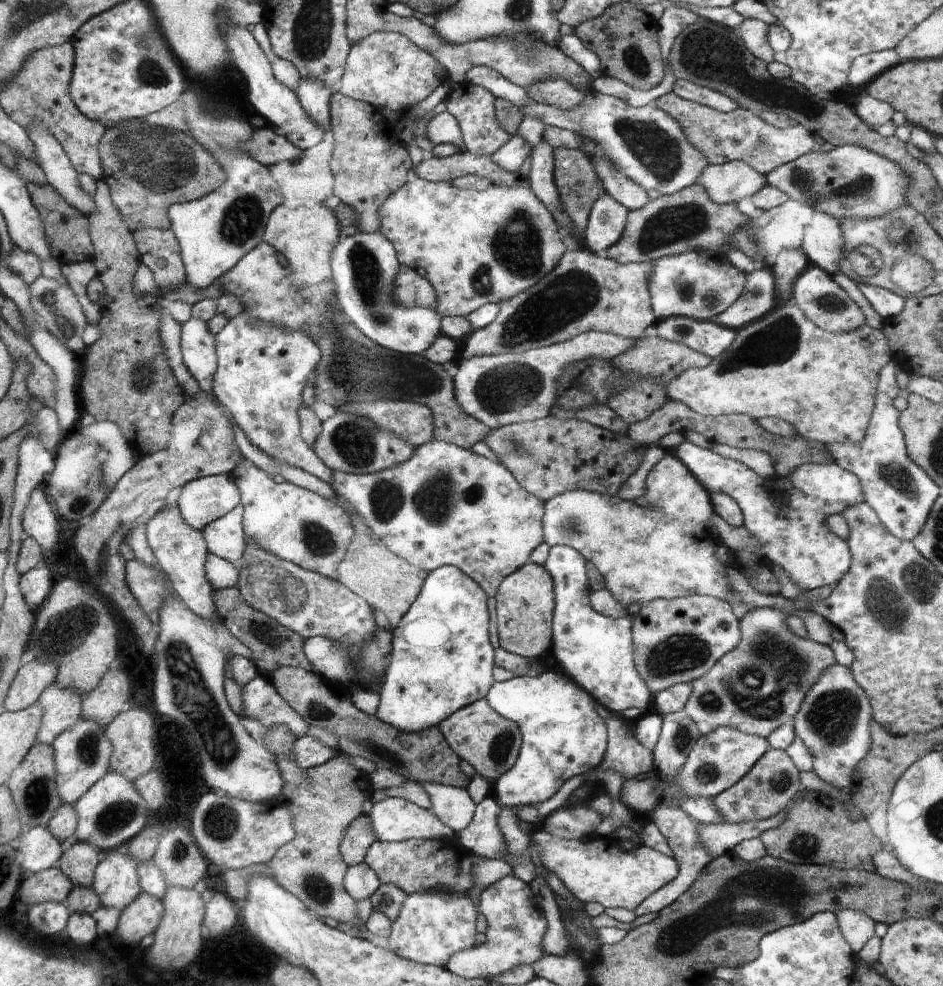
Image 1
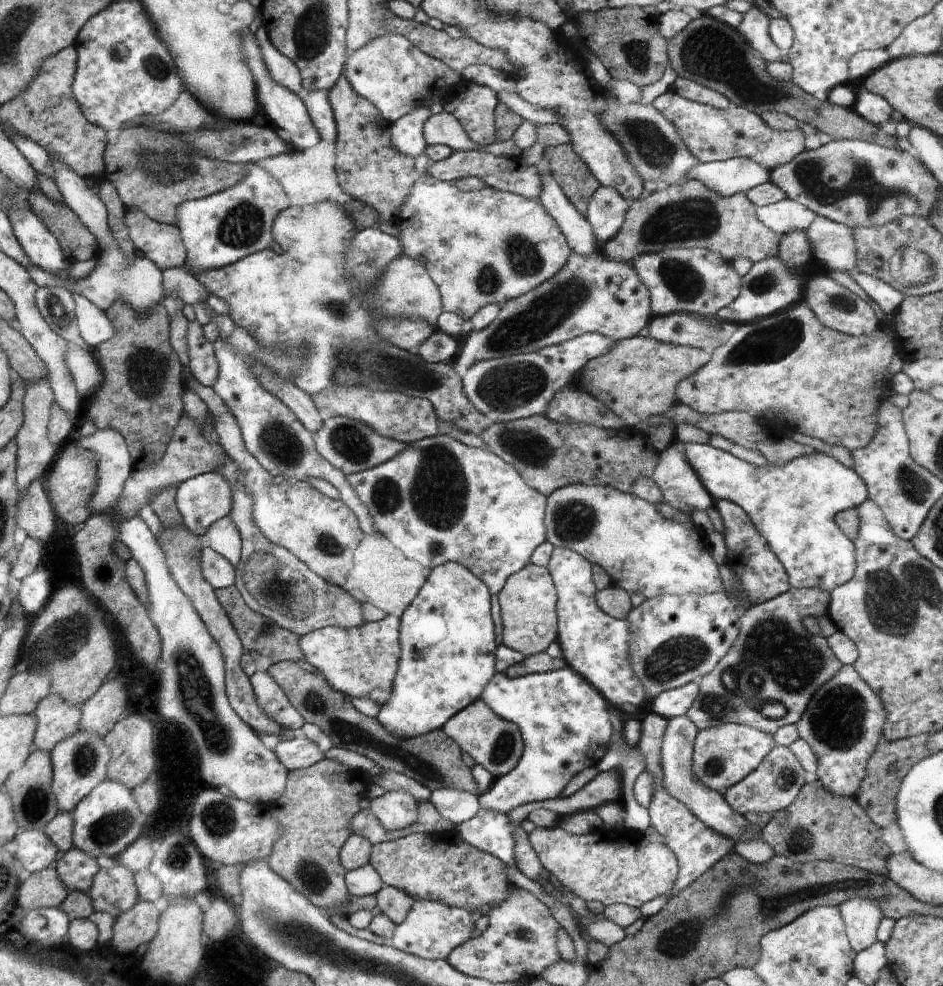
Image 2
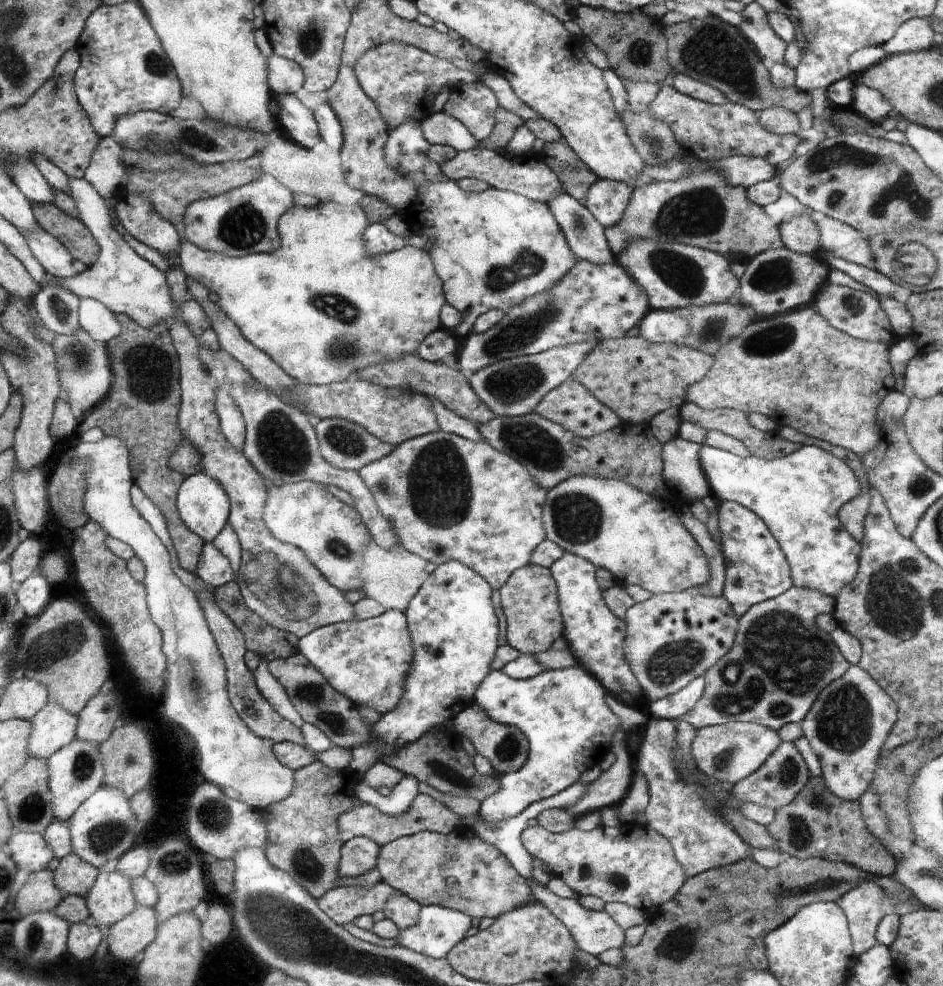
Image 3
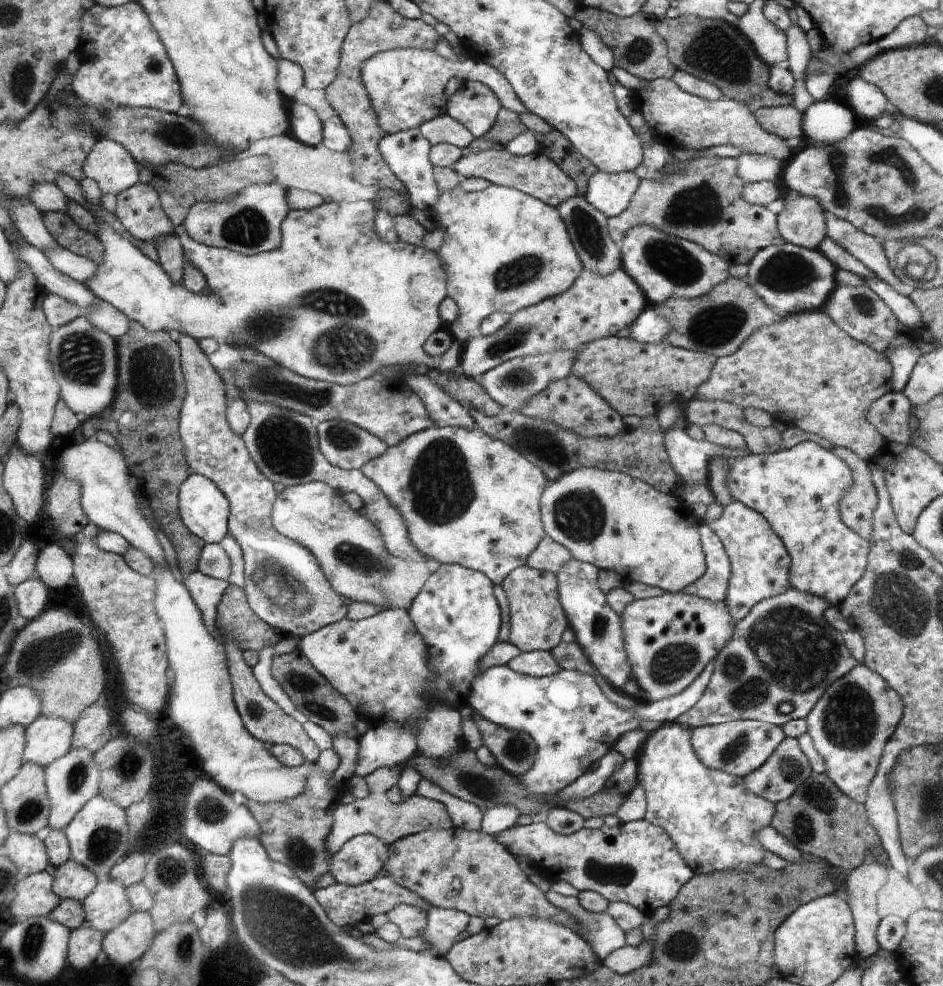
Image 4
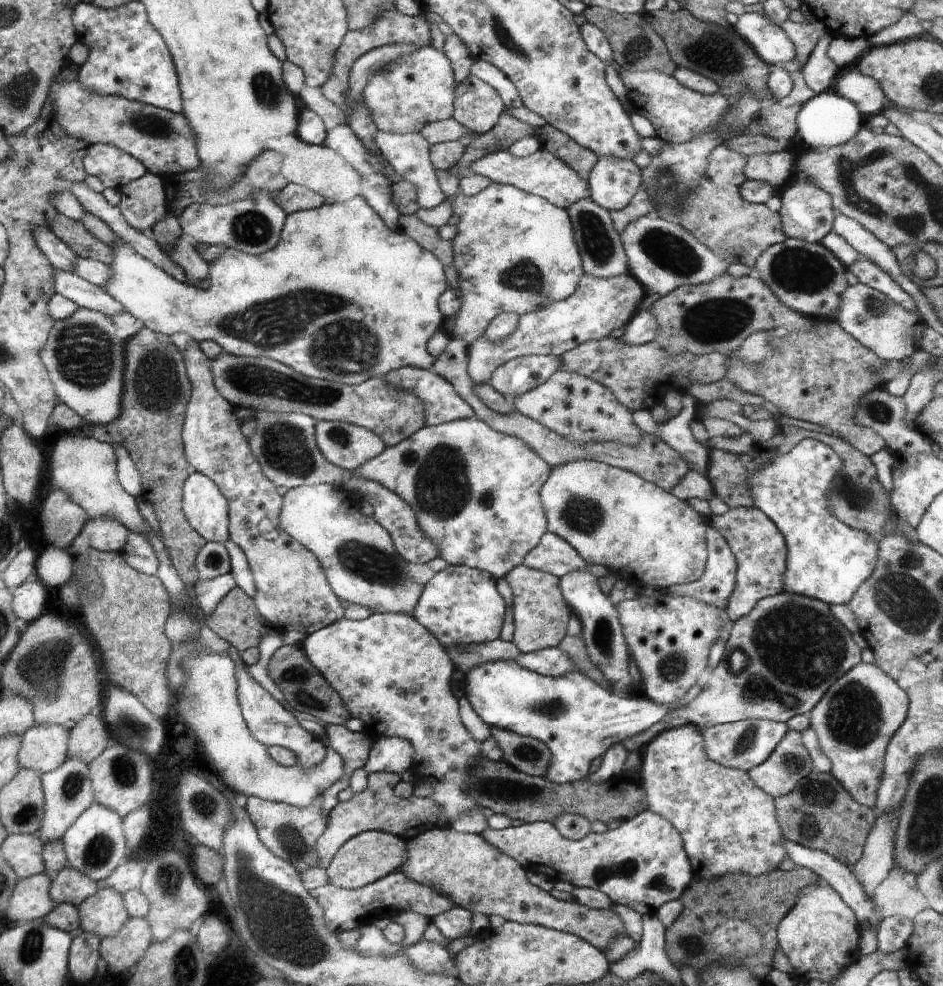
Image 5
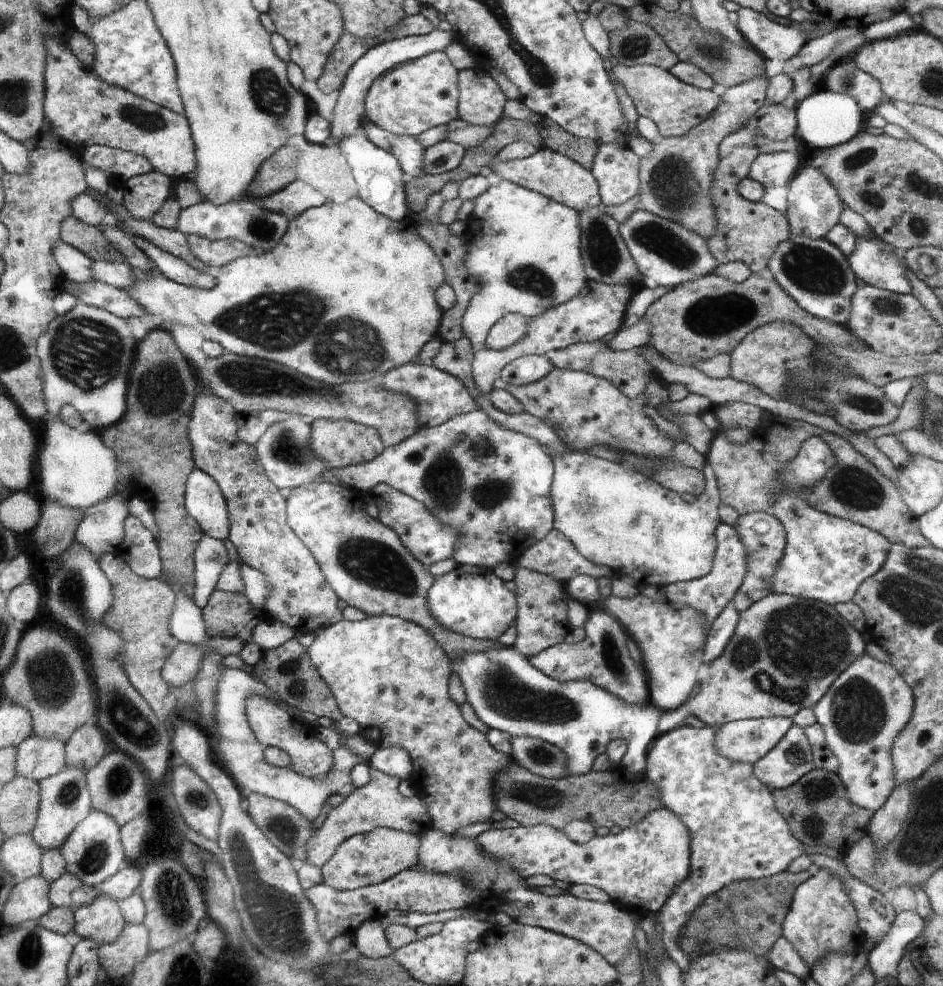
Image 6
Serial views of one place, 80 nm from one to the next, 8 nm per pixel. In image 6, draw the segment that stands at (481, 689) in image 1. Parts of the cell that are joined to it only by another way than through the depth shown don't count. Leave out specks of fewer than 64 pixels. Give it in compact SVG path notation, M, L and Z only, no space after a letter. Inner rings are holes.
M458 565L448 574L433 579L426 592L426 606L440 628L472 639L498 642L506 628L516 621L516 595L493 570ZM377 748L369 759L369 768L376 768L380 772L396 776L403 780L412 780L413 767L410 756L402 748Z

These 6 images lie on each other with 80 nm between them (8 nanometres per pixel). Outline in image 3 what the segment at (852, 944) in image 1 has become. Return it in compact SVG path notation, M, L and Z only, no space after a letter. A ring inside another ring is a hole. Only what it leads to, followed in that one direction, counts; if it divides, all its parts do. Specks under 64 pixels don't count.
M862 879L839 900L848 919L856 956L867 953L878 944L875 932L880 919L885 915L881 908L884 895L885 892L876 881Z

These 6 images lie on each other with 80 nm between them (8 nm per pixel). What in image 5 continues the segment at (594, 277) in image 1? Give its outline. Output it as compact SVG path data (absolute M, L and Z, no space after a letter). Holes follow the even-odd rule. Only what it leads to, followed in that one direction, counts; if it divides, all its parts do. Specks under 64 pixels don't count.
M584 273L576 290L563 301L519 316L517 329L499 343L480 337L471 346L467 371L476 385L488 383L492 373L510 359L524 355L553 355L560 357L566 351L589 340L599 341L609 337L615 328L626 326L636 314L644 290L629 273L599 279Z

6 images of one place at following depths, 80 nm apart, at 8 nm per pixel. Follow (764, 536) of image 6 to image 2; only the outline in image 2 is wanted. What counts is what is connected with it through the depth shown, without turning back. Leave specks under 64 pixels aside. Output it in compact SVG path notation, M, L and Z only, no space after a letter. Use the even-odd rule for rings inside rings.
M726 499L714 500L714 506L718 509L725 526L723 530L727 548L725 564L733 572L734 578L739 580L740 596L730 598L738 612L788 592L792 586L782 561L774 554L774 551L771 551L766 539L742 507Z

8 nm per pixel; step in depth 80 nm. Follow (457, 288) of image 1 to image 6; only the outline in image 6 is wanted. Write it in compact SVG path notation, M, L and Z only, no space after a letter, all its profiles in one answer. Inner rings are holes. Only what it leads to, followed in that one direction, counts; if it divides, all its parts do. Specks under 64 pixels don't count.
M508 180L484 190L478 198L472 198L474 209L468 219L469 229L464 266L480 282L480 290L470 298L470 303L462 316L462 334L466 336L474 350L482 349L490 331L502 316L522 314L526 319L540 316L552 306L569 302L582 290L587 277L580 254L580 226L578 211L558 204L540 193L523 188Z

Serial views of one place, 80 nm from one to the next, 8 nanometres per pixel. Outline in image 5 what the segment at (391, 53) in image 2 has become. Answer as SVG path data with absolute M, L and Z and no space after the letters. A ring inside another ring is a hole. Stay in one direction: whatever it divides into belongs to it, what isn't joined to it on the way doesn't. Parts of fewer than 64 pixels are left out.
M432 46L420 47L370 78L362 98L378 131L420 133L428 123L452 118L455 110L454 67L441 50ZM476 59L471 67L470 75L486 81L498 93L506 107L519 107L523 104L514 83L490 62Z

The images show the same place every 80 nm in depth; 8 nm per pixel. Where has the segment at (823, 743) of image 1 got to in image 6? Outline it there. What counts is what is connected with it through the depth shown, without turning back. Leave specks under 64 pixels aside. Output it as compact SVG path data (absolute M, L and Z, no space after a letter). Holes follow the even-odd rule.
M867 653L854 660L812 708L816 722L825 728L824 746L838 758L838 777L856 806L876 813L893 792L896 776L890 750L902 728L908 724L912 710L914 710L914 696L904 678L896 672L894 666L879 662Z

